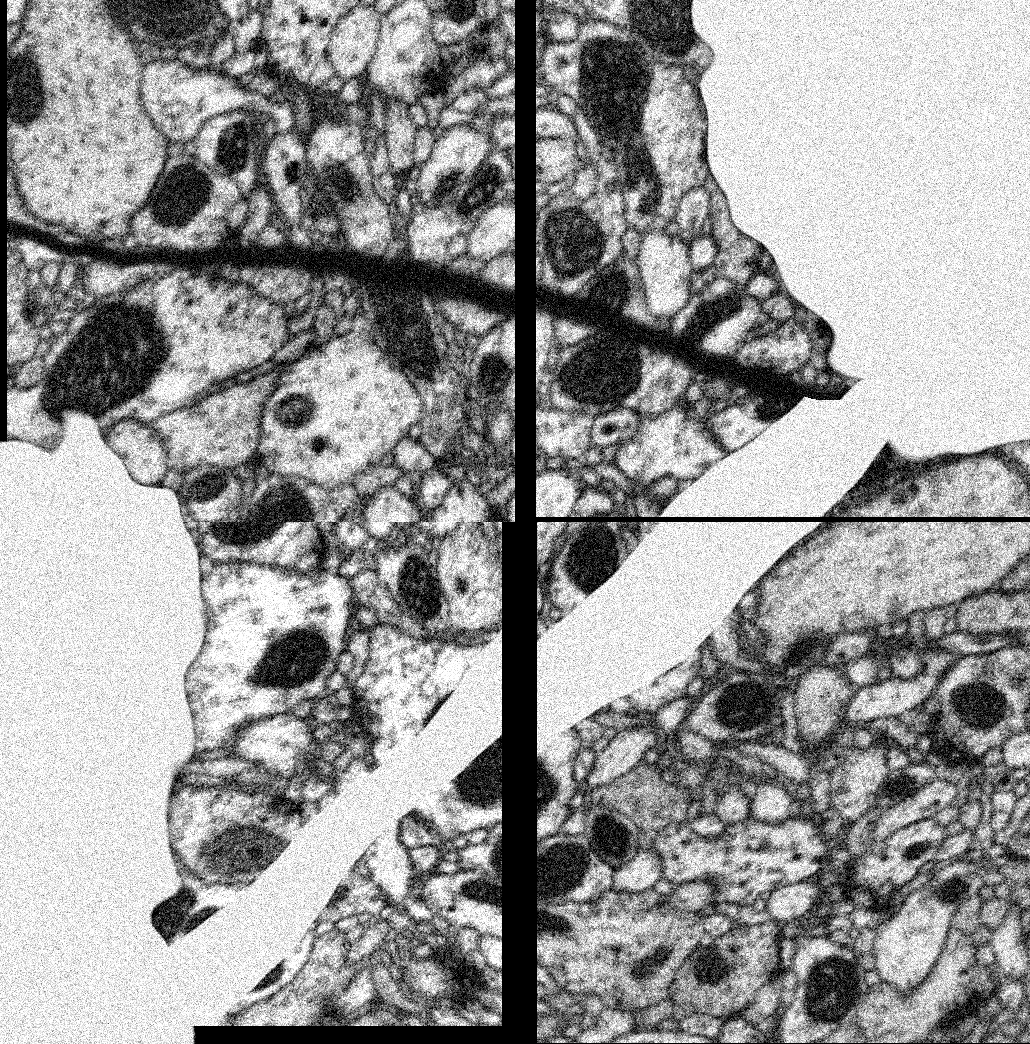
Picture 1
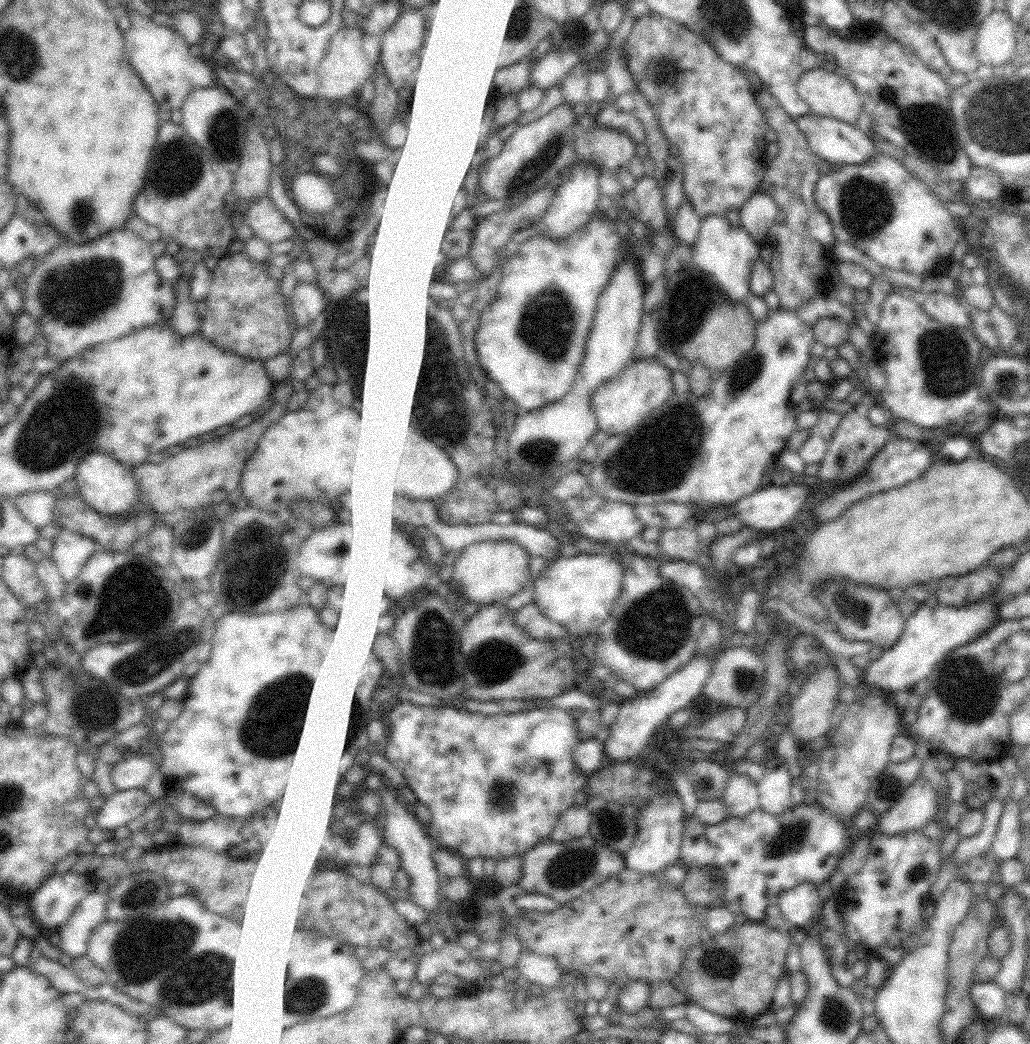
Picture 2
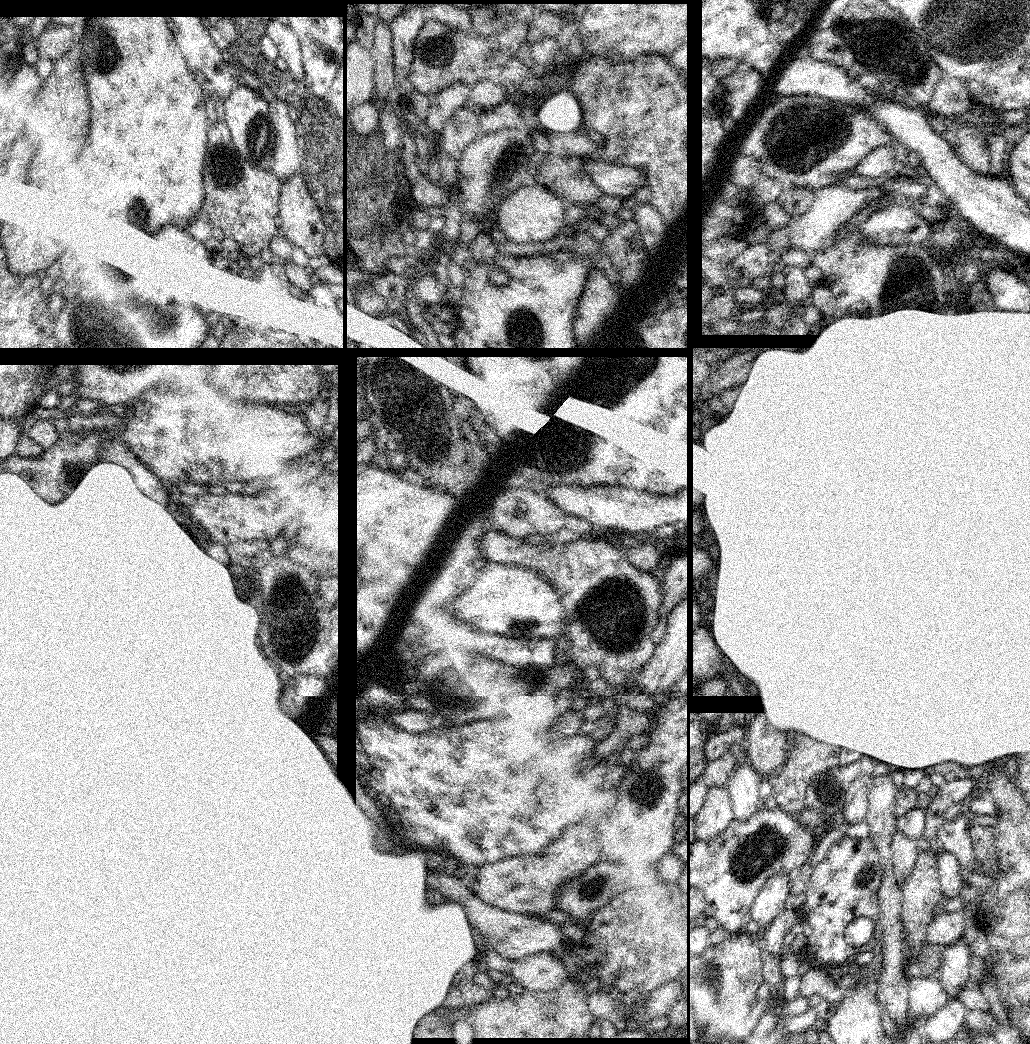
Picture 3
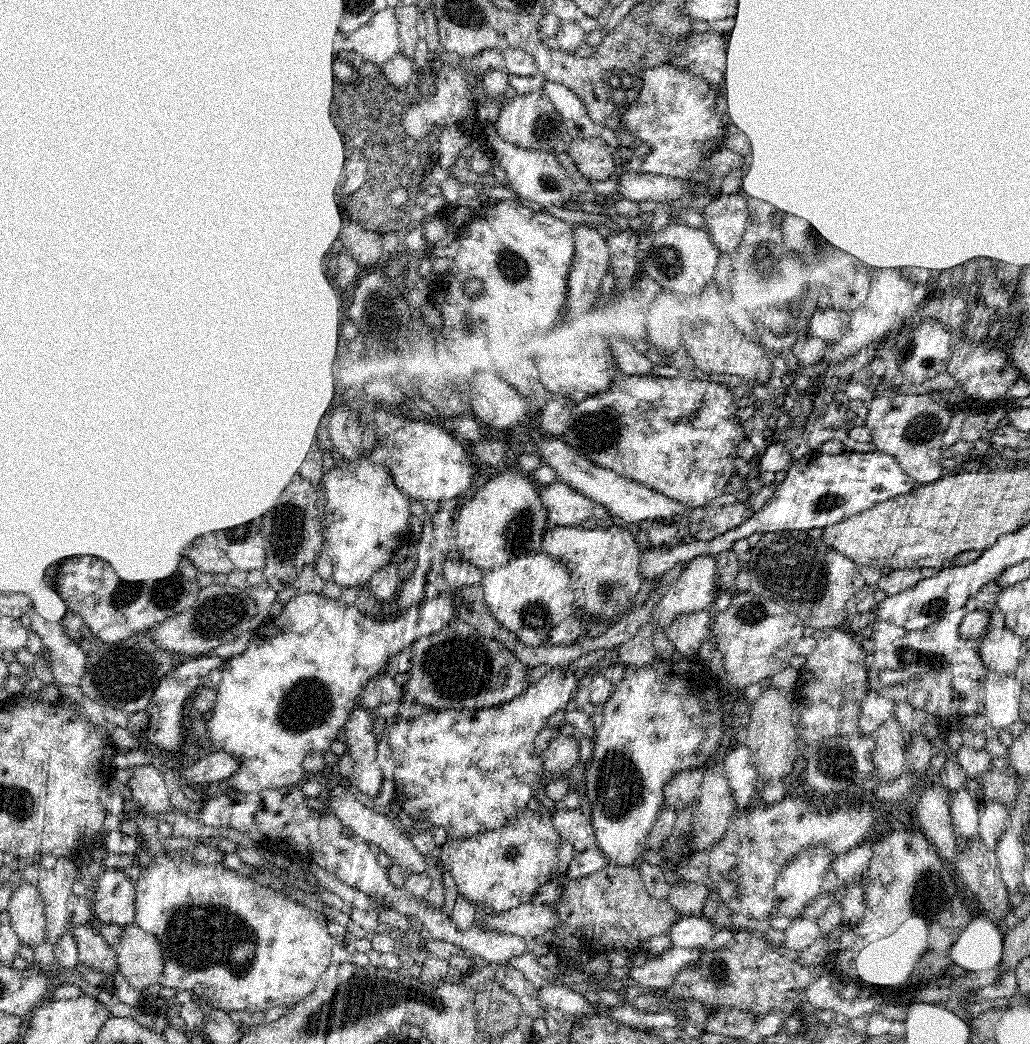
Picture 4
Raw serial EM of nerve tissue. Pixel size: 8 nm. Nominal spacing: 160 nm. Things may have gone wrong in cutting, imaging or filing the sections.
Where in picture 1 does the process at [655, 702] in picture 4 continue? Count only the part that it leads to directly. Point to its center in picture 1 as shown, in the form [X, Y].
[642, 873]

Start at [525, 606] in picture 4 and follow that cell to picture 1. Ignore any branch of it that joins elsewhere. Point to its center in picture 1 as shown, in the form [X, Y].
[543, 508]

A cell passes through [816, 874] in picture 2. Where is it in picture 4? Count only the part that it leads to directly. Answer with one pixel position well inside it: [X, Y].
[741, 872]

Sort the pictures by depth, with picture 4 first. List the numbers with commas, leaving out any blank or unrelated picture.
4, 3, 2, 1

